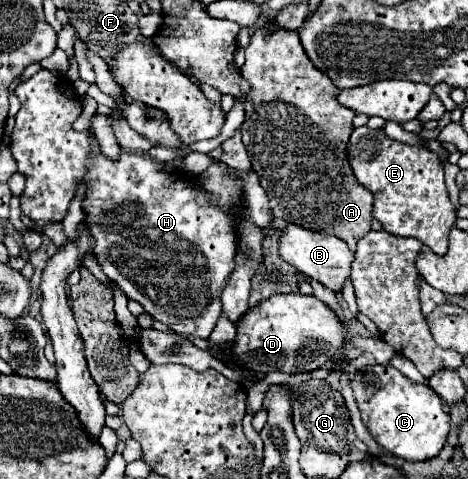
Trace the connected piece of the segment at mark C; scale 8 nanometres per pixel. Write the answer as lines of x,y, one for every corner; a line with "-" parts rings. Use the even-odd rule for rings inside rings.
374,364
366,366
362,390
354,388
354,396
362,414
362,422
384,450
408,462
434,458
442,450
450,430
450,416
444,412
440,396
436,396
430,386
410,382
394,366

